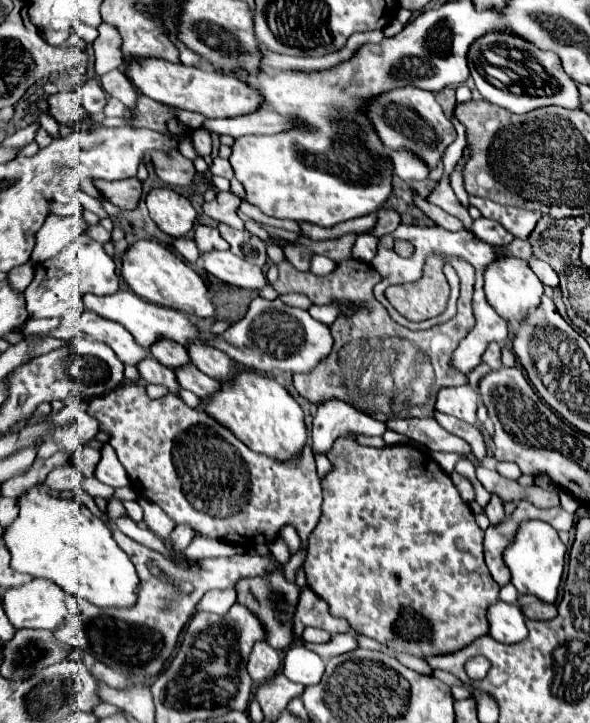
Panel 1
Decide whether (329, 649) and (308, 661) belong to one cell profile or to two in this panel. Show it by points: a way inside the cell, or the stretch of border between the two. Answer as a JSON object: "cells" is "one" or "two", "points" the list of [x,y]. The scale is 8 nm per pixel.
{"cells":"two","points":[[303,643],[305,648],[308,648],[309,650],[316,652],[325,662]]}

